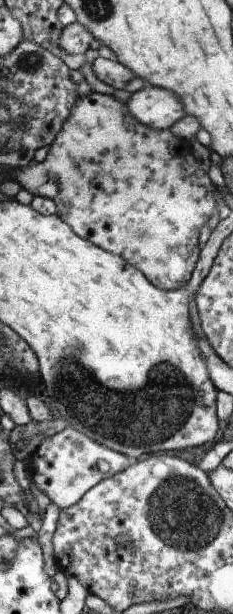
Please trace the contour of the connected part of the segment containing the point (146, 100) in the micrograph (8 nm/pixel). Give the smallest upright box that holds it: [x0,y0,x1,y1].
[127,84,185,130]

